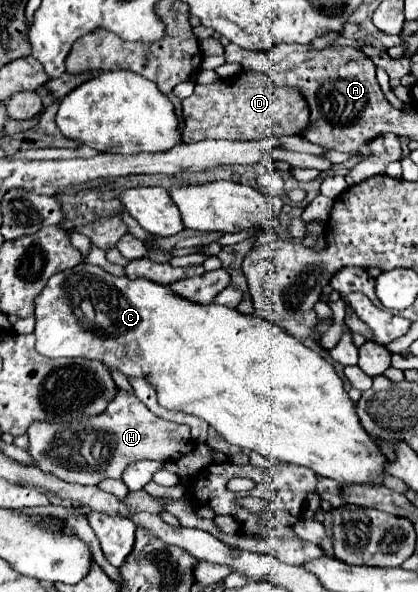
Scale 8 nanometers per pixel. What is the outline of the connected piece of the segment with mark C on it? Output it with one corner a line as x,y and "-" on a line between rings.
77,264
71,270
63,270
63,272
55,274
47,282
45,290
35,298
35,320
37,320
37,324
35,324
35,338
37,338
35,350
41,356
47,356
47,358
79,356
79,358
89,358
89,360
101,360
103,364
121,370
127,378
129,376
141,376
149,384
155,386
161,406
165,406
169,410
179,410
179,412
187,412
187,414
203,418
229,444
235,444
235,446
239,446
243,450
259,452
261,456
269,458
271,462
289,462
289,464
297,464
297,466
307,466
317,476
337,480
339,484
371,484
377,478
385,476
385,472
387,472
385,470
387,458
381,454
379,446
369,438
369,434
359,424
359,416
355,412
355,404
349,398
349,394
345,392
343,382
337,376
333,364
327,362
315,350
307,348
303,342
299,342
297,338
289,336
285,330
277,328
275,324
271,324
267,320
261,320
261,318
255,318
255,316
243,316
237,310
227,308
227,306
219,306
219,304
199,306
195,302
187,302
187,300
175,298
167,286
155,286
153,282
143,282
143,278
139,278
137,282
131,282
129,278
115,278
113,274
105,274
103,268
93,266
93,264

